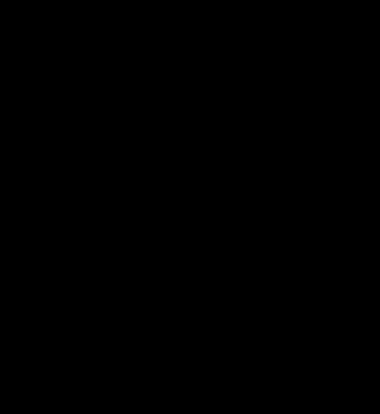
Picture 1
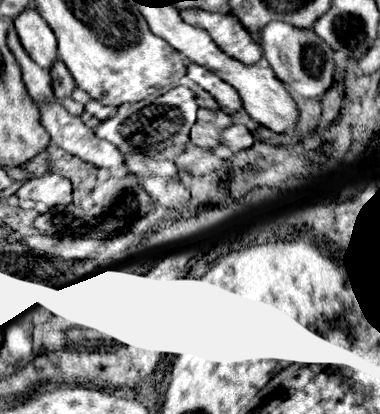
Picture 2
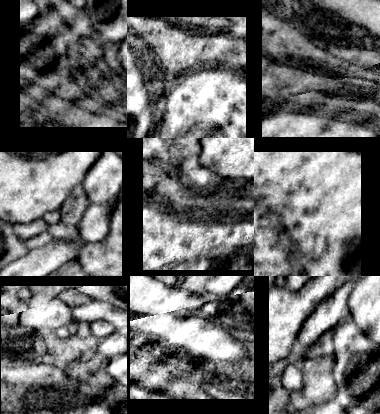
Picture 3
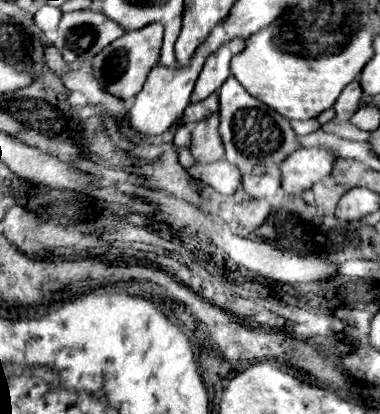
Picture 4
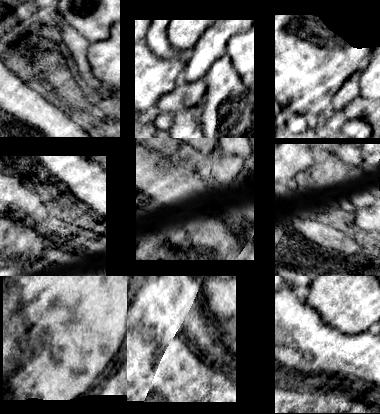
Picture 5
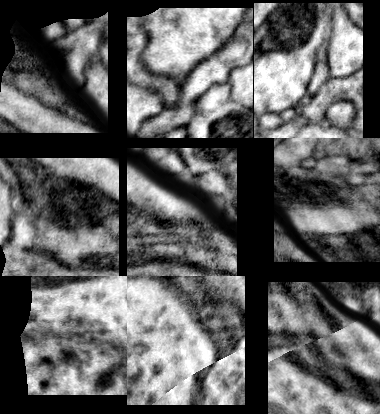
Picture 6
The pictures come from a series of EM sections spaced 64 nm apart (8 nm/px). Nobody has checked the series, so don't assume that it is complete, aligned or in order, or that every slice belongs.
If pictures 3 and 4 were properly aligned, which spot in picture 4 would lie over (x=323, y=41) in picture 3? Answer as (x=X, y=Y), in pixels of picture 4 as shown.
(x=77, y=224)

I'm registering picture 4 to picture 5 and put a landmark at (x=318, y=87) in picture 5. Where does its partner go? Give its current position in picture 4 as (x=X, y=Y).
(x=317, y=93)

